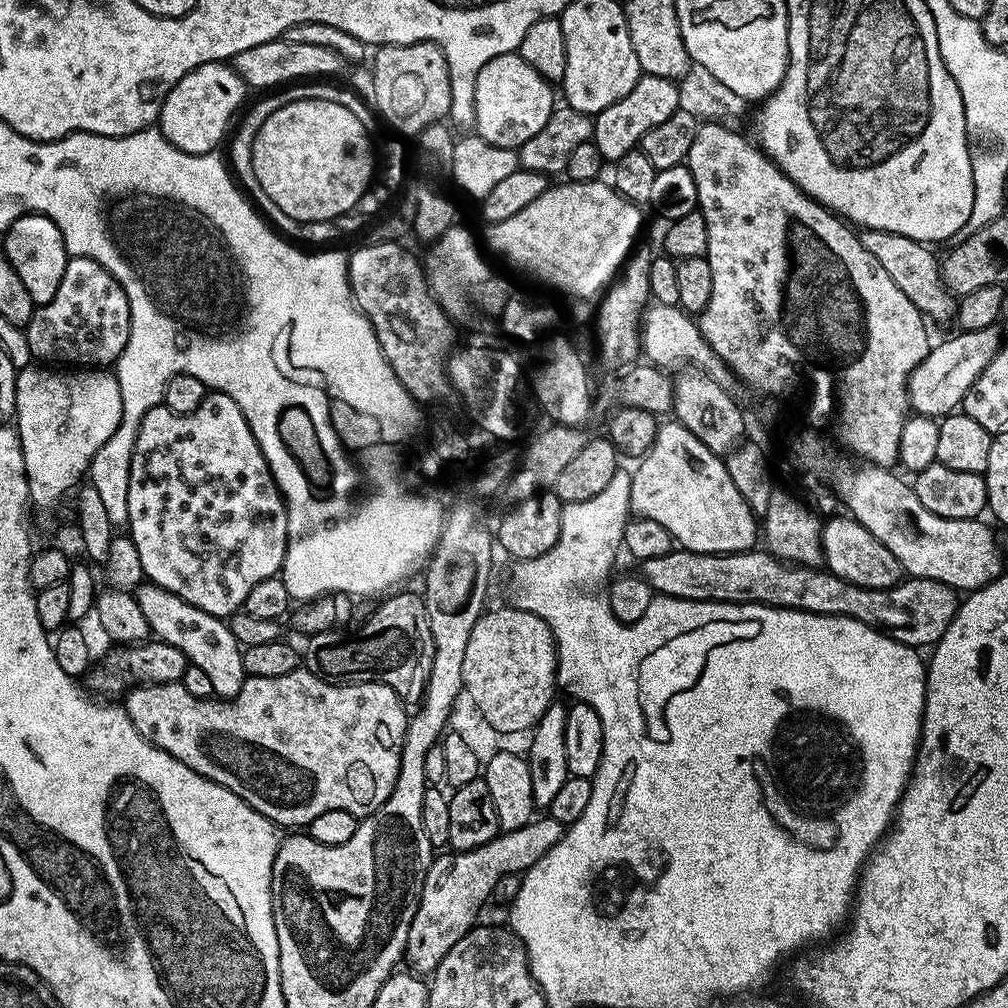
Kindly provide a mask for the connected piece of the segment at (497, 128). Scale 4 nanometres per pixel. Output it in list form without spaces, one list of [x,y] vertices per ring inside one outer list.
[[[519,51],[498,54],[498,58],[490,58],[490,62],[486,62],[482,70],[478,70],[474,86],[475,135],[496,147],[518,150],[523,144],[530,142],[530,138],[534,138],[534,134],[538,134],[542,126],[546,126],[553,108],[557,107],[558,96],[557,93],[556,96],[552,93],[552,88],[553,85],[549,80],[542,78],[542,74],[538,74],[538,70],[534,70],[534,66],[530,66],[530,62],[526,62],[526,58],[522,58]]]

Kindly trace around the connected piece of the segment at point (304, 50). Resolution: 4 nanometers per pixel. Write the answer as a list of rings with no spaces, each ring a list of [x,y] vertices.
[[[285,38],[262,42],[258,46],[250,46],[250,50],[242,50],[232,57],[230,66],[242,78],[245,86],[249,89],[264,88],[260,90],[276,90],[305,78],[336,78],[332,76],[346,68],[339,54],[326,46],[290,42]]]

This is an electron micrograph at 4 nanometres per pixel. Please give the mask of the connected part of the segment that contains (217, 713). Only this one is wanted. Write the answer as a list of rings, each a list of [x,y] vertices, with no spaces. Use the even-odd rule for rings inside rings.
[[[307,670],[282,674],[282,678],[248,676],[242,690],[233,700],[195,697],[190,694],[189,690],[186,690],[181,682],[145,684],[129,688],[123,700],[122,707],[128,713],[130,722],[134,722],[138,734],[142,734],[142,738],[146,738],[150,744],[166,750],[166,754],[170,754],[178,762],[190,766],[190,770],[202,774],[208,780],[218,782],[218,786],[226,786],[226,790],[238,794],[238,798],[245,800],[251,808],[258,810],[273,824],[277,826],[285,824],[288,830],[299,829],[296,828],[299,824],[300,827],[307,826],[314,818],[318,818],[318,814],[326,814],[326,810],[346,810],[358,818],[363,818],[374,810],[378,810],[378,806],[382,806],[382,802],[386,802],[386,798],[390,798],[390,794],[394,790],[394,782],[398,778],[402,742],[410,719],[406,705],[398,698],[398,694],[394,694],[394,690],[390,690],[390,686],[375,682],[333,682]]]

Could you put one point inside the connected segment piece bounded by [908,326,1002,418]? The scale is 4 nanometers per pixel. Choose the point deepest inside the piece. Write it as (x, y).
(937, 386)

